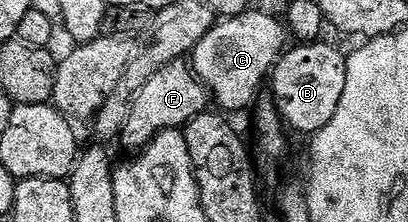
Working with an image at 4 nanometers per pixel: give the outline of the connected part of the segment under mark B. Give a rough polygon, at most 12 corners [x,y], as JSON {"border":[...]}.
{"border":[[287,49],[270,92],[291,131],[316,134],[347,83],[345,53]]}

